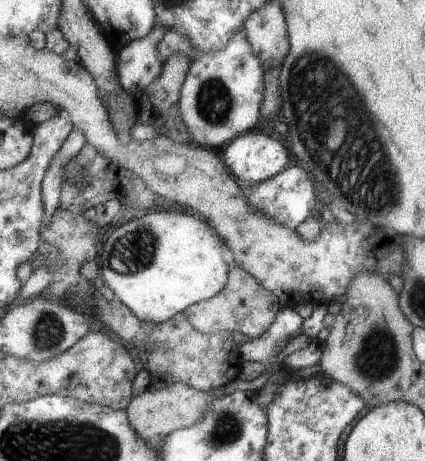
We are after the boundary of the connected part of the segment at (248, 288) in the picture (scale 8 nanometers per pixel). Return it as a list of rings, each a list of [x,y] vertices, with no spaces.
[[[230,266],[227,283],[218,294],[192,304],[182,312],[196,331],[204,334],[213,334],[220,330],[231,333],[240,331],[253,340],[264,333],[281,307],[282,303],[279,299],[271,291],[263,288],[252,275],[242,268]]]

